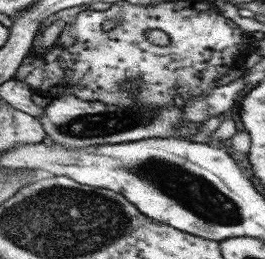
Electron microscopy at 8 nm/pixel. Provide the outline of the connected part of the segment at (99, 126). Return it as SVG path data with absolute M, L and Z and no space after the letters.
M239 77L225 85L212 88L207 94L194 96L181 103L174 101L169 106L139 103L136 108L128 108L128 104L103 104L98 100L79 100L69 94L62 94L59 98L51 99L44 108L44 113L37 119L45 135L54 144L63 147L113 145L147 138L171 138L179 121L202 123L210 116L228 112L235 102L235 93L245 88L246 81Z

